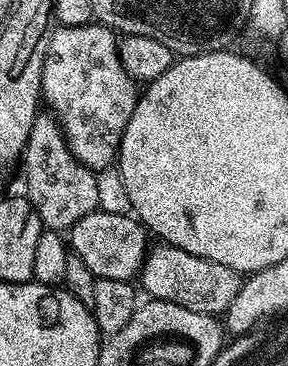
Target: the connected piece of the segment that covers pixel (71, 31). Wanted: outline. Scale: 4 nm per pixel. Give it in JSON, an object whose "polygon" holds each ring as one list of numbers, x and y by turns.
{"polygon":[[92,21,80,27,56,26,50,32,46,42,47,52,43,58,43,72,41,73,41,99,49,106,50,114,54,115,63,130,73,157,81,161,96,173,110,168,119,158,121,137,125,133,125,125,129,125,129,117,133,117,135,100,137,98,136,80,129,77,129,73,119,60,119,45,116,32,110,27,104,27,98,21]]}

